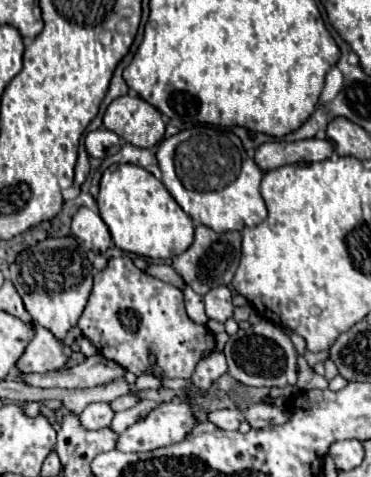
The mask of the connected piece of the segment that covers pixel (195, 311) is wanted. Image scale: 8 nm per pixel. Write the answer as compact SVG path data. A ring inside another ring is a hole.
M189 285L183 287L183 295L185 295L185 307L187 307L187 315L195 321L205 325L207 323L207 315L205 315L205 305L203 305L203 297L197 295Z

